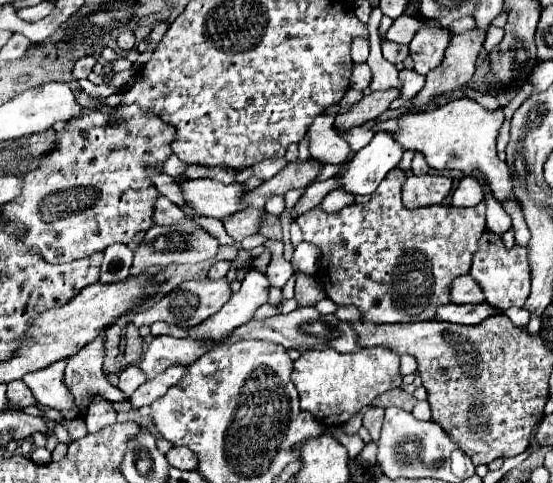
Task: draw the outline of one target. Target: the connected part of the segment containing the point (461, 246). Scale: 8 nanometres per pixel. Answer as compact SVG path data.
M395 167L375 189L367 203L353 203L337 213L311 209L297 217L307 243L321 247L321 283L327 297L337 305L355 305L363 321L371 323L415 323L431 321L439 305L449 303L449 285L457 275L471 269L471 257L477 241L485 231L485 203L477 207L443 207L431 205L423 209L407 209L401 203L401 187L405 171Z

